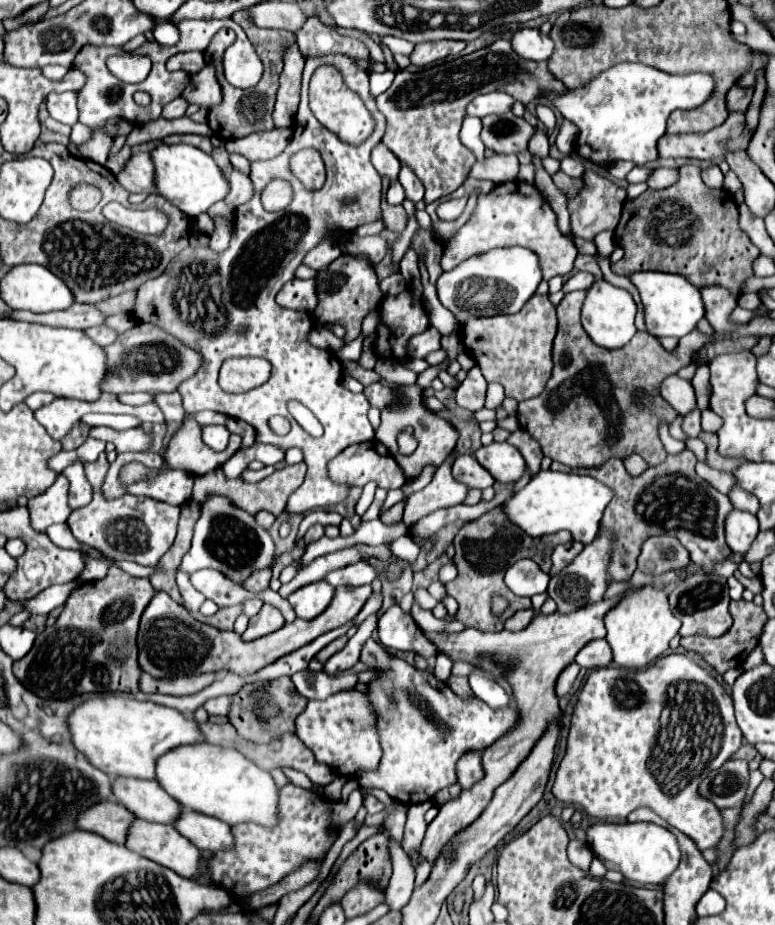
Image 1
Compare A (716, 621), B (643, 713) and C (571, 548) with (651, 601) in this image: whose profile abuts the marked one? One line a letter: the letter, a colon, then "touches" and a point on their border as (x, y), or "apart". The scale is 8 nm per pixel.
A: touches (673, 613)
B: touches (641, 667)
C: apart

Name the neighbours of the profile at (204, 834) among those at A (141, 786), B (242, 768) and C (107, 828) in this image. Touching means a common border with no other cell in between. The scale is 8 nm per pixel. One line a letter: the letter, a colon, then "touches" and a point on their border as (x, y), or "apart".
A: touches (178, 816)
B: touches (208, 815)
C: apart

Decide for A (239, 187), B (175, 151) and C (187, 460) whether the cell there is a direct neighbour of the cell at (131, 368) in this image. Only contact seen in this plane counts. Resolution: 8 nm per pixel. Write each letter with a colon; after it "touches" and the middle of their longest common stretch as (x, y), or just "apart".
A: apart
B: apart
C: apart

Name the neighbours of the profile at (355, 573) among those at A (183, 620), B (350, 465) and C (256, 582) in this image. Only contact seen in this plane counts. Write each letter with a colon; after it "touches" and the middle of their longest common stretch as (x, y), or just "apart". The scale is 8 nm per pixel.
A: touches (352, 585)
B: apart
C: apart

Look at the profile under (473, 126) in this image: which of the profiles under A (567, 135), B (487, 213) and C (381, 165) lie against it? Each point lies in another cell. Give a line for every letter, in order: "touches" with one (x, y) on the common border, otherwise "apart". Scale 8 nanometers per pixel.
A: apart
B: apart
C: apart

